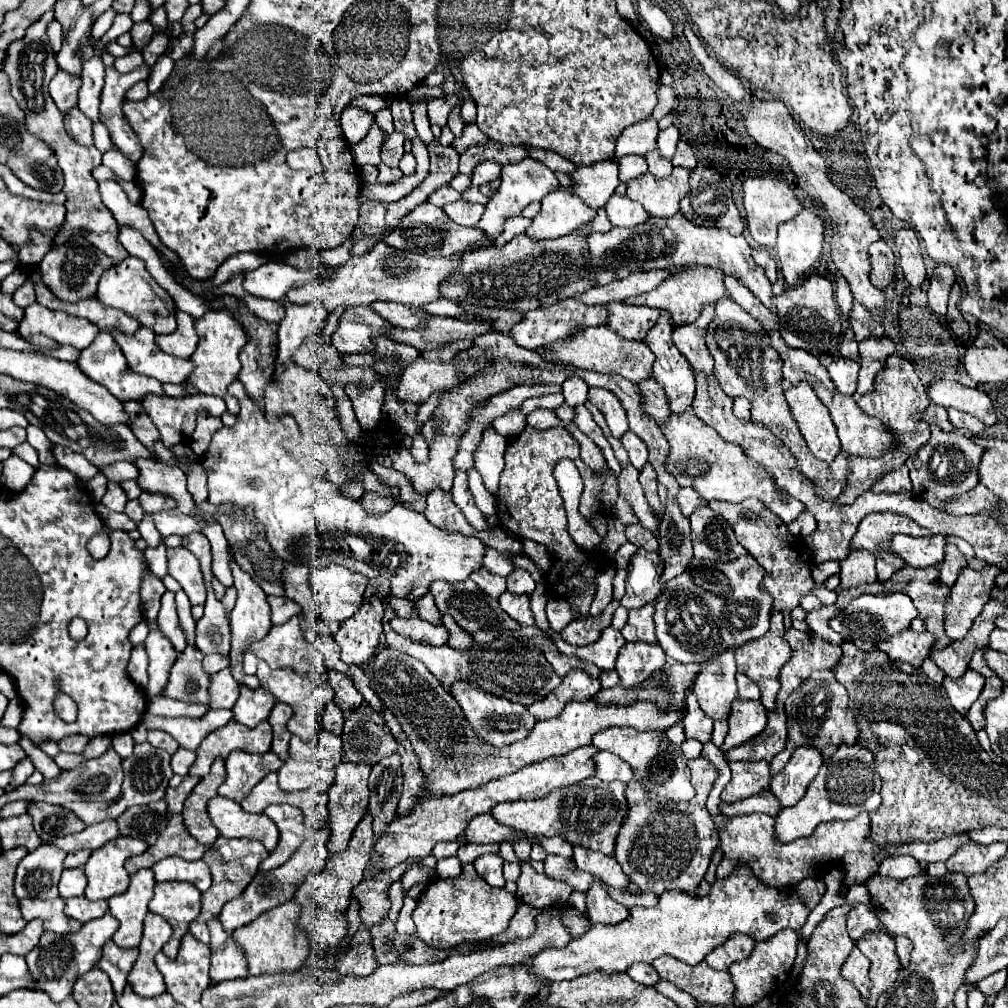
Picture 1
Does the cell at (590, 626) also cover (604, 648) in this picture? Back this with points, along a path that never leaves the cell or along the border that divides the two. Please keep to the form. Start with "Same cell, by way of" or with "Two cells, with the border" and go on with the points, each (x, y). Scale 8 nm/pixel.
Two cells, with the border (561, 633), (562, 638), (568, 644), (572, 646), (585, 646), (597, 642), (600, 639), (601, 633), (612, 625)

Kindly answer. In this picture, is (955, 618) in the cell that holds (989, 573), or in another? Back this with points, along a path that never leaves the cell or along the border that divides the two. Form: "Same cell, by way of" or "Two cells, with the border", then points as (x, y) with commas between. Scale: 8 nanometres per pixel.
Same cell, by way of (982, 600)

